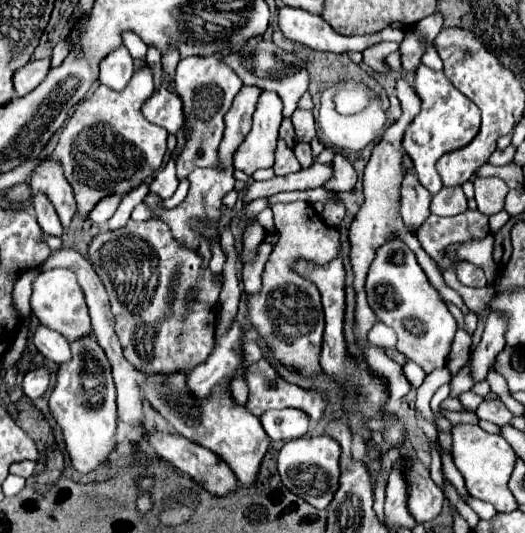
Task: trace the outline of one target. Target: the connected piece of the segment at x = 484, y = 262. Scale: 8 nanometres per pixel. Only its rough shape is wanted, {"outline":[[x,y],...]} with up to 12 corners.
{"outline":[[493,236],[465,242],[459,260],[471,260],[493,283],[499,268],[493,260]]}

